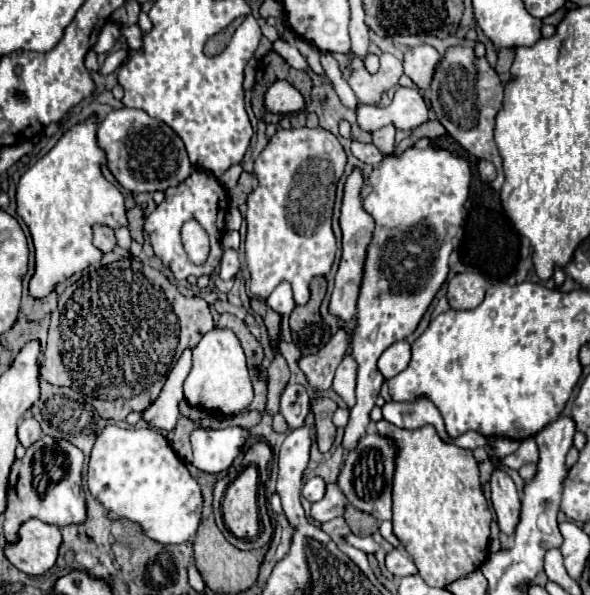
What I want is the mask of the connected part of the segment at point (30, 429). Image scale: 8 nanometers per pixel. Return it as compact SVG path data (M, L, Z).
M22 419L18 425L18 441L28 449L32 443L36 443L42 437L42 429L36 419Z

